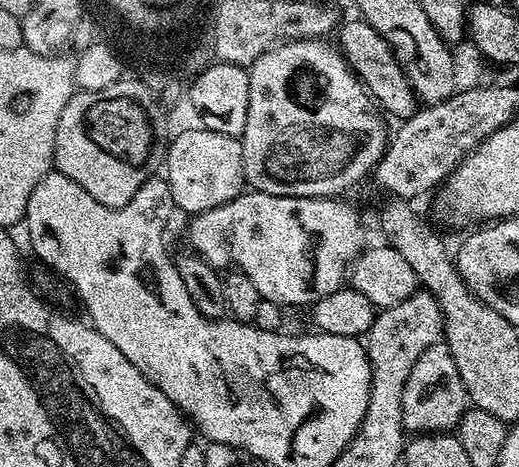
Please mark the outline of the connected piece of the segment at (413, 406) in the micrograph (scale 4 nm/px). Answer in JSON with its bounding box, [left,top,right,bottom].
[403,343,467,435]

